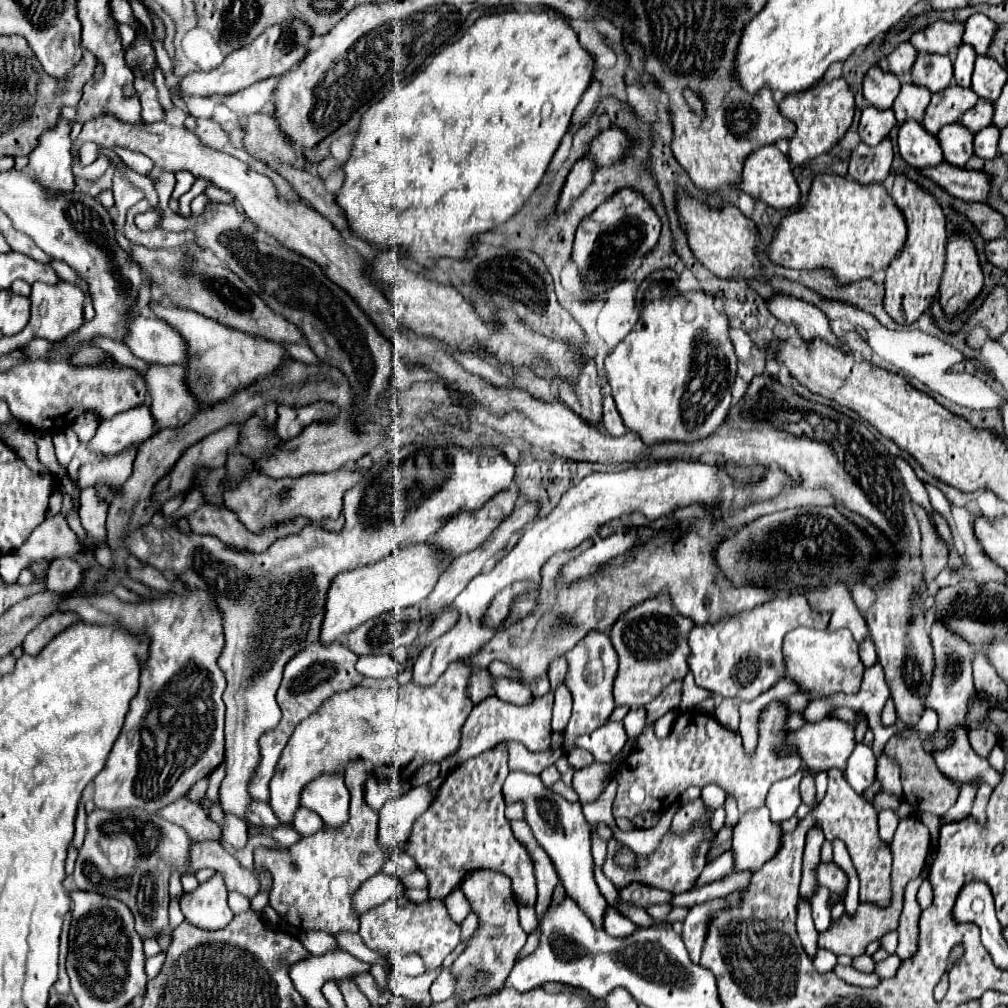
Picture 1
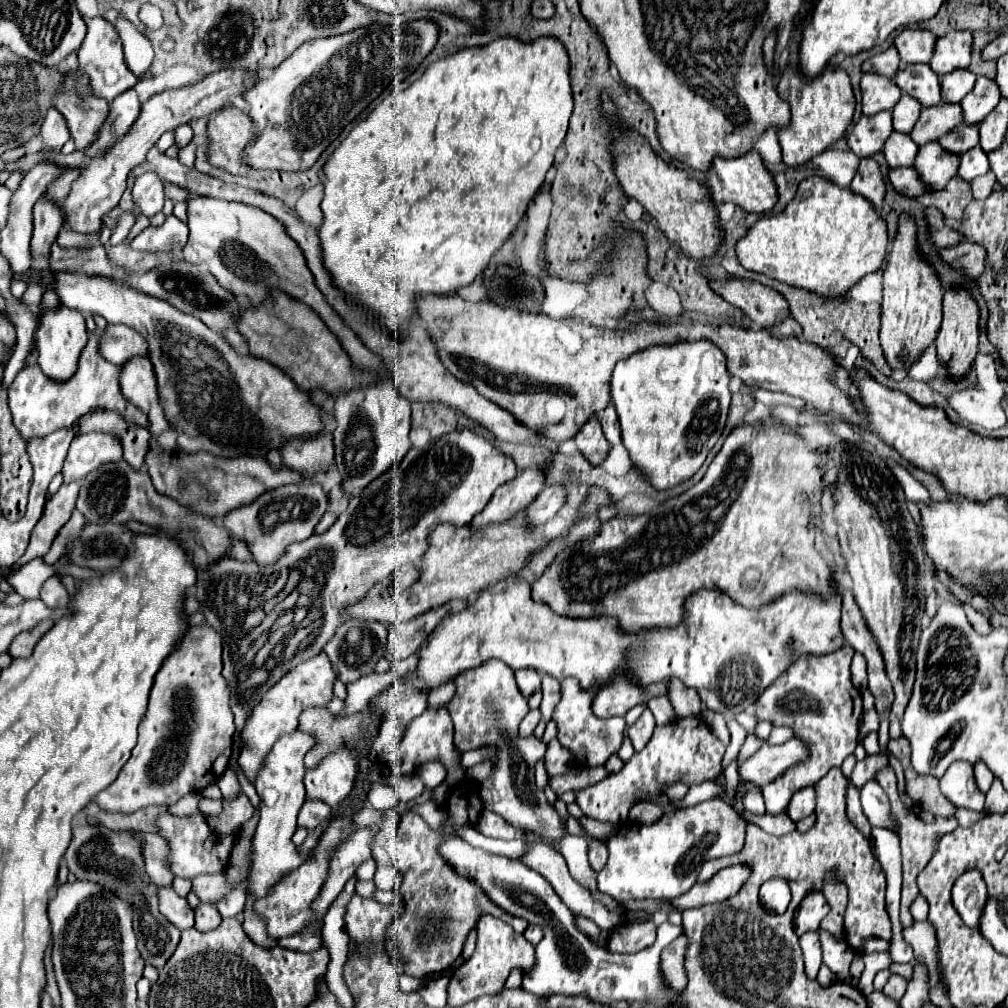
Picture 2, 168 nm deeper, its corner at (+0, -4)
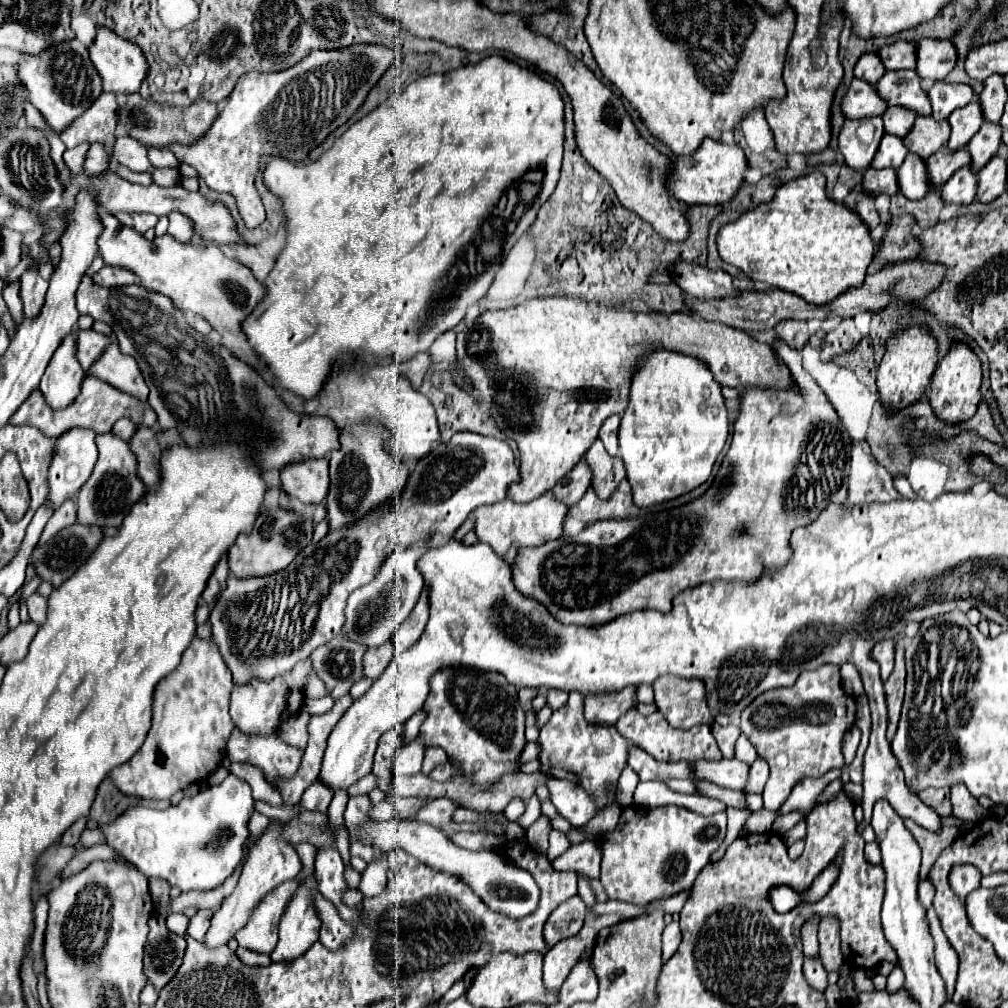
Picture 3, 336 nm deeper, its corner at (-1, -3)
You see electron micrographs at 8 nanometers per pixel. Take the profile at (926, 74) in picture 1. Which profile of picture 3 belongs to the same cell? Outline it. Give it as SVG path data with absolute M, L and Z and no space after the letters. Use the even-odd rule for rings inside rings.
M888 70L876 84L876 90L890 106L898 104L914 110L916 114L930 116L930 98L920 82L922 80L916 70Z

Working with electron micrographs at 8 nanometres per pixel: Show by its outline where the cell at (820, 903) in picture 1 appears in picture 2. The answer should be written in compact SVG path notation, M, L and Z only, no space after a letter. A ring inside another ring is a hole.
M819 931L821 935L821 945L823 945L823 963L835 973L835 981L841 983L851 983L851 973L849 965L853 961L853 951L847 947L847 943L833 939L827 931Z

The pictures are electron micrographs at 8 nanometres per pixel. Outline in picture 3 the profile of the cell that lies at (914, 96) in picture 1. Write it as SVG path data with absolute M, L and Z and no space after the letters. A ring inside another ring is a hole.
M890 106L882 118L884 118L886 134L898 134L900 138L904 138L910 132L916 114L914 110L906 110L902 106Z

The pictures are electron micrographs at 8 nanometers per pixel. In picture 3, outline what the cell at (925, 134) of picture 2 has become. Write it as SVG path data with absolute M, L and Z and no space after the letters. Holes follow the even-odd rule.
M916 116L912 130L904 136L906 148L922 158L932 156L936 150L946 146L950 138L948 120L934 120L932 116Z

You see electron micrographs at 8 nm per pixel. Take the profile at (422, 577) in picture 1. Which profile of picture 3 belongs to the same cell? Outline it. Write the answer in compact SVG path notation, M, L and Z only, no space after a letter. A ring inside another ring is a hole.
M542 494L530 504L518 504L512 502L510 498L494 504L494 506L478 506L474 510L474 534L478 536L480 542L486 540L496 554L506 558L510 564L516 560L518 550L526 546L542 546L542 542L554 540L562 536L562 522L566 516L568 508L560 506L558 500L554 500L550 494ZM486 528L486 530L484 530Z

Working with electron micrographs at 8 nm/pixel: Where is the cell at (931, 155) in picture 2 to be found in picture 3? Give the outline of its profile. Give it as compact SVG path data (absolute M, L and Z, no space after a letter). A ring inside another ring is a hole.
M910 152L904 164L896 170L896 174L898 174L900 192L910 200L920 200L932 190L926 160L918 158L918 154Z

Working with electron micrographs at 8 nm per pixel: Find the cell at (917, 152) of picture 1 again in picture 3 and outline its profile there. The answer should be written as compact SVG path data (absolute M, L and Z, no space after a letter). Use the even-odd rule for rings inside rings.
M884 134L880 148L878 148L878 154L874 156L870 166L874 166L874 168L898 168L898 166L902 166L906 154L908 154L908 150L906 150L902 138L892 136L892 134Z

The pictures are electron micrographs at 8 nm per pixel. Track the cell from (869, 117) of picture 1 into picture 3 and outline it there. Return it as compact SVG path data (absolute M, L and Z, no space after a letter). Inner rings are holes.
M882 116L846 120L840 130L838 150L850 168L866 170L880 146L882 136L884 136Z

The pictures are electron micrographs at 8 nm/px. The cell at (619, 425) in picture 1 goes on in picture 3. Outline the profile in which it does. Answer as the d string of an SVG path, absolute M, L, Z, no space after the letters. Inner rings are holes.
M610 416L602 428L600 428L600 440L604 442L604 448L610 456L618 456L618 428L620 428L620 416Z

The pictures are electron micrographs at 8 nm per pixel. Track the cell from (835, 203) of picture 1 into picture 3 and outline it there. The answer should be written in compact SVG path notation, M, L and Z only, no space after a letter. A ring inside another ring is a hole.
M812 170L810 174L780 186L772 202L756 206L736 222L724 226L718 234L718 252L722 260L734 264L756 282L798 294L810 304L828 304L842 292L864 282L868 264L876 252L876 242L866 222L862 222L854 210L826 196L824 174L820 170Z

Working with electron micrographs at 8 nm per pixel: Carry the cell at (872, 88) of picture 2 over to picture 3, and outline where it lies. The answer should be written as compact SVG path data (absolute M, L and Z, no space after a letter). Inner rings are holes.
M854 78L846 98L842 100L842 112L846 118L868 118L868 116L882 116L888 104L878 94L874 86L862 82L862 78Z

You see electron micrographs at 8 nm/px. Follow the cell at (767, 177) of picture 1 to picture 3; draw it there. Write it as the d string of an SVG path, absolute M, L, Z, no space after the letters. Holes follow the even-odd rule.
M706 138L690 156L682 156L674 162L670 190L676 200L684 204L724 204L730 202L744 182L744 172L748 170L748 160L738 144L724 144Z

